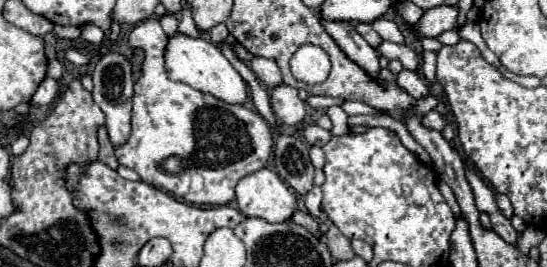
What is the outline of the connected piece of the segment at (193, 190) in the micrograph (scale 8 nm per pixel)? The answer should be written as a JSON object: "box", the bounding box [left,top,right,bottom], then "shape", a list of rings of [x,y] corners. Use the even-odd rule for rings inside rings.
{"box":[116,18,272,204],"shape":[[[156,18],[140,22],[130,32],[130,46],[140,46],[146,58],[142,76],[134,84],[132,134],[128,142],[116,146],[118,162],[134,170],[146,184],[168,190],[188,204],[230,204],[240,178],[262,170],[272,154],[272,130],[266,120],[244,106],[224,104],[210,94],[172,82],[164,68],[168,36]]]}

